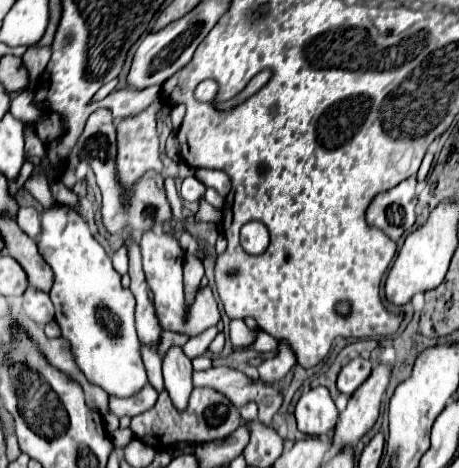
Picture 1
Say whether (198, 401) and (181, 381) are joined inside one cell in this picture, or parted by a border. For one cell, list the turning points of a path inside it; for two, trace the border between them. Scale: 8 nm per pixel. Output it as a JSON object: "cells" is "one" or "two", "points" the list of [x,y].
{"cells":"two","points":[[165,390],[169,392],[174,407],[177,407],[178,411],[184,411],[188,407],[189,396],[194,387]]}

